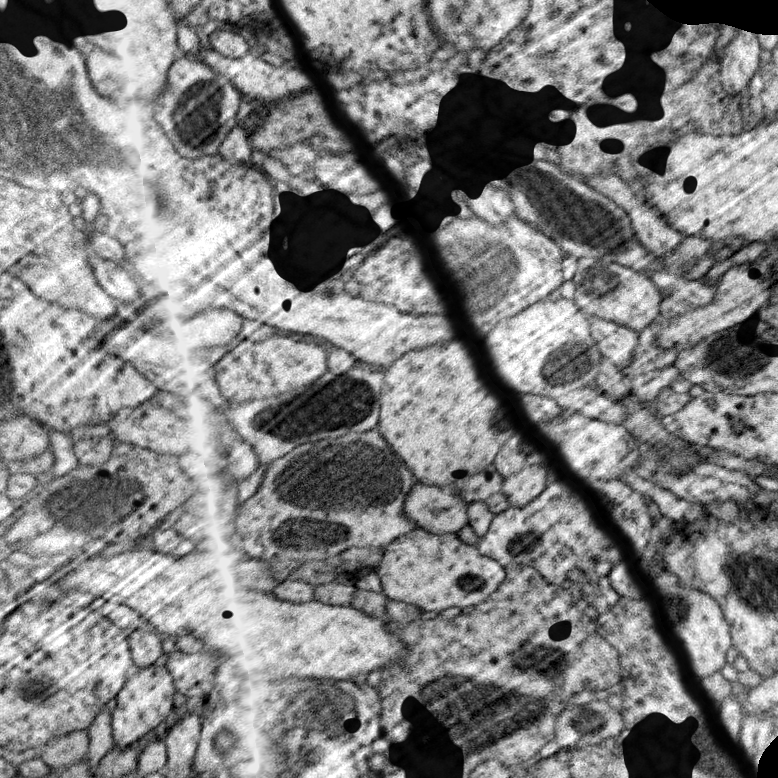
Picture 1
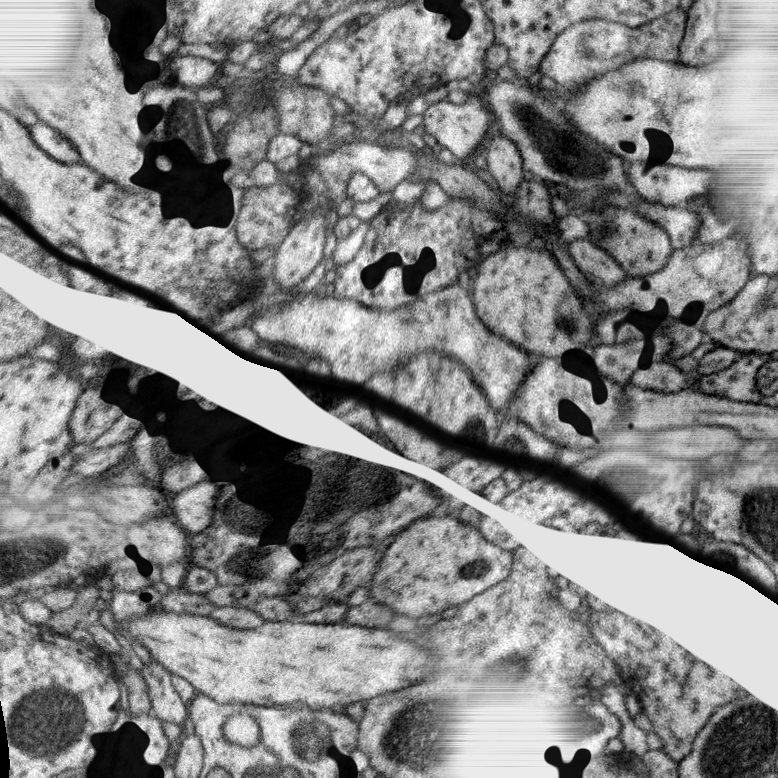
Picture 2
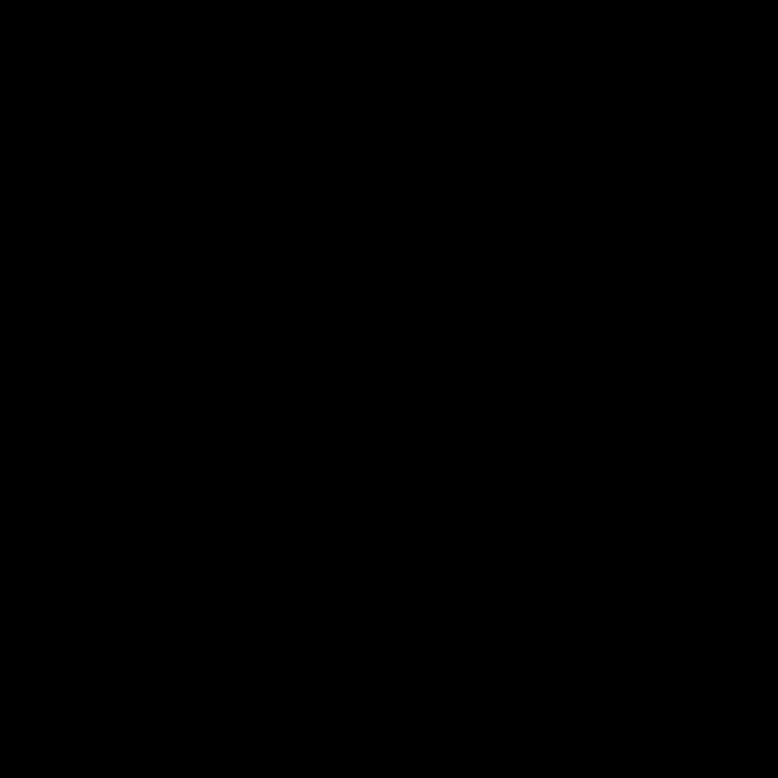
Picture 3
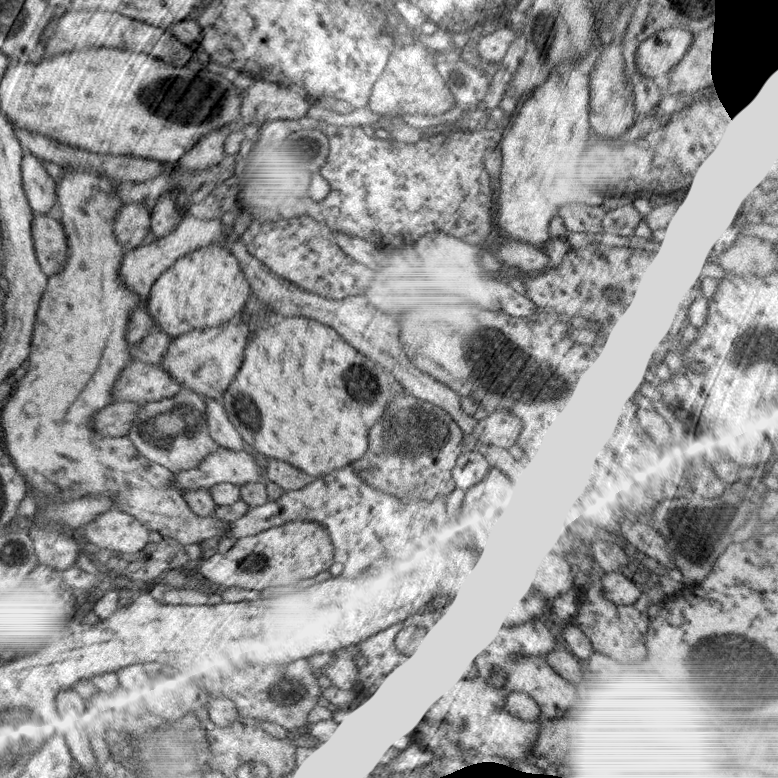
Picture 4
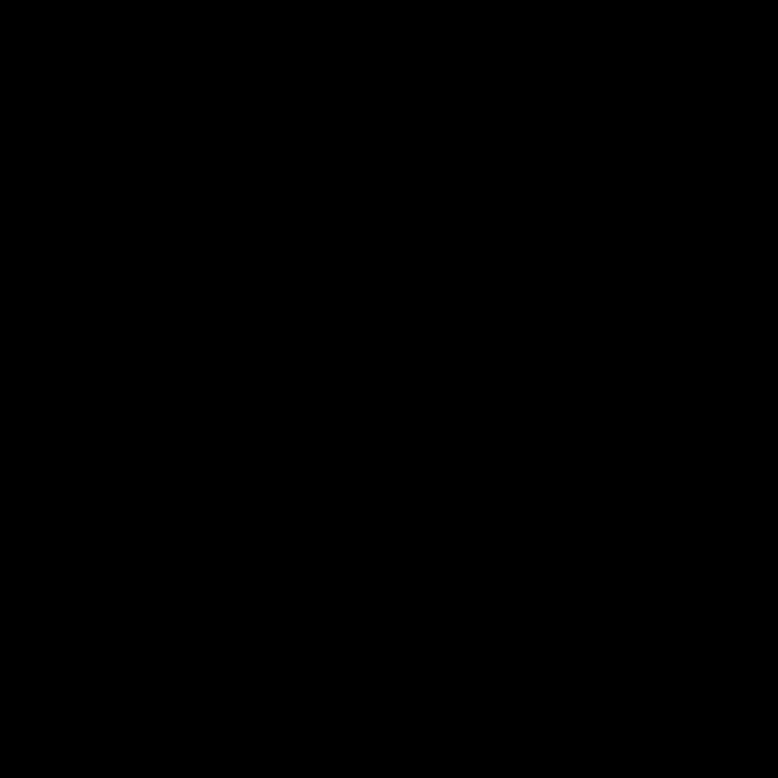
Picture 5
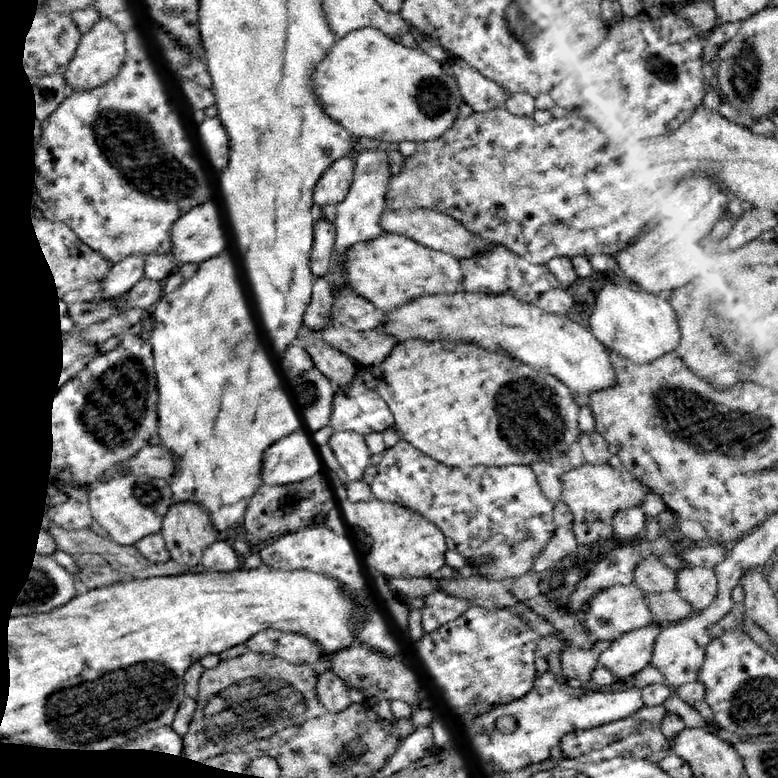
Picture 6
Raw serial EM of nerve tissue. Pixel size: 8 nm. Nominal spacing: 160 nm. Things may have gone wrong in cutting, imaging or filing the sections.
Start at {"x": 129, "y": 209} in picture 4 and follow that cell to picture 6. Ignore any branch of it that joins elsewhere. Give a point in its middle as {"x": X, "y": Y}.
{"x": 331, "y": 188}

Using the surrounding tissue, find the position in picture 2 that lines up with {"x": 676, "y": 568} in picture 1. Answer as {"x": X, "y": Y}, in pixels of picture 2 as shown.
{"x": 710, "y": 525}

